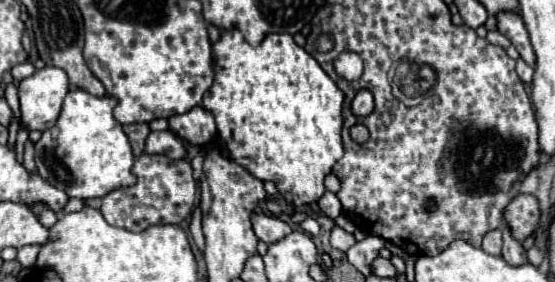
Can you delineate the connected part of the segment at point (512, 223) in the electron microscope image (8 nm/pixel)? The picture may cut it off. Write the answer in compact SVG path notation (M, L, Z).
M518 195L504 209L504 223L520 243L536 229L538 217L538 201L532 195Z

